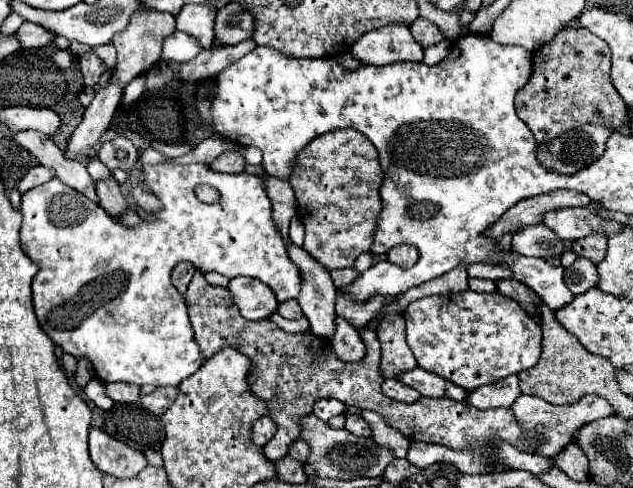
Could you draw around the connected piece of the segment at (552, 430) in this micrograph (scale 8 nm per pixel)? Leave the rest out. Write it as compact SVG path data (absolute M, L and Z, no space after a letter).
M522 394L514 402L512 412L518 418L518 422L522 424L524 432L532 438L532 442L536 442L534 432L544 434L546 442L542 446L538 446L536 454L552 458L554 454L558 454L558 450L564 446L564 442L568 442L568 440L572 440L576 436L576 432L578 432L580 426L584 426L588 422L594 422L594 420L600 420L600 418L606 418L606 416L612 416L614 408L610 406L610 402L606 398L600 398L600 396L582 396L580 402L576 402L572 406L554 406L554 404L544 402L542 398L534 398L534 396L524 396Z

